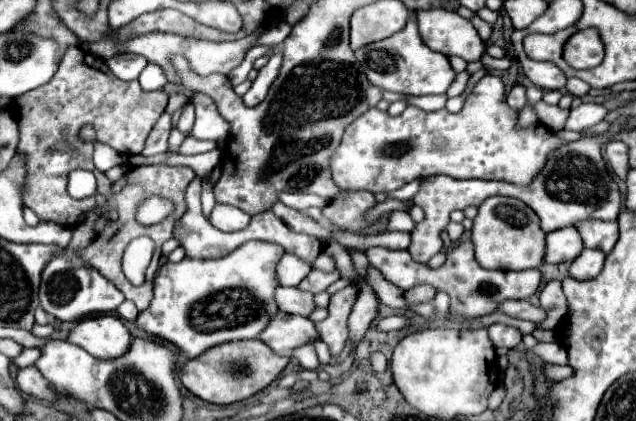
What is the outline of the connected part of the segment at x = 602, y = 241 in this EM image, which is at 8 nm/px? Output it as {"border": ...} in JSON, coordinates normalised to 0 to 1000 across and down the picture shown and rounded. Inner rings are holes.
{"border":[[[918,523],[906,532],[918,589],[943,589],[950,603],[956,603],[965,580],[972,575],[972,537],[969,527],[950,527],[950,523]]]}

